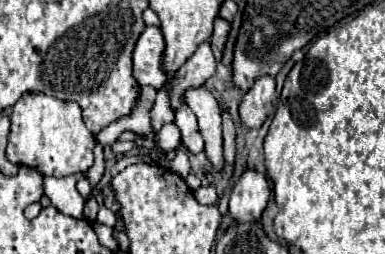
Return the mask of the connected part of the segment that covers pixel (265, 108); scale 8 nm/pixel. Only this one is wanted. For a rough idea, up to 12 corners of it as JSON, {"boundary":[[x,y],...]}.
{"boundary":[[262,76],[242,96],[240,118],[260,128],[278,94],[272,76]]}

